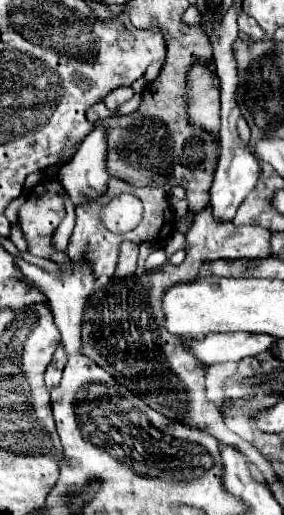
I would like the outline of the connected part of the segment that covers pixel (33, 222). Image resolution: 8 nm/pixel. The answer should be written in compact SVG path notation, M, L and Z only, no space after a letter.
M54 180L48 186L52 188L42 186L42 190L36 190L32 196L28 196L20 208L20 228L28 242L30 254L62 264L64 254L50 248L50 238L56 226L62 222L66 208L64 200L60 198L62 186Z

